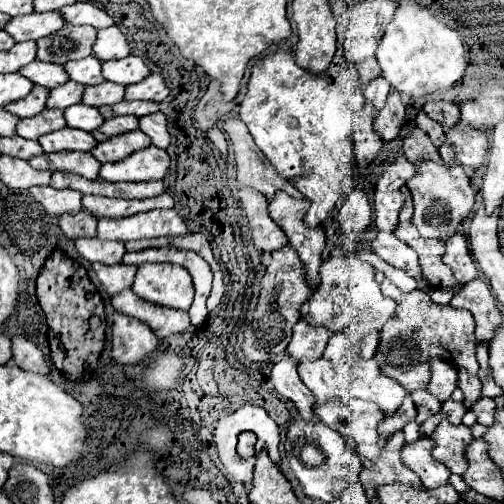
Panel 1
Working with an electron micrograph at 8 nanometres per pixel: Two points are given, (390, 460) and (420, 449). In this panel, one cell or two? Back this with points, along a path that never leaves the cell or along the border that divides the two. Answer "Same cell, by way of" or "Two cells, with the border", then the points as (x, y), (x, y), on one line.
Two cells, with the border (405, 442), (405, 447), (401, 450), (401, 460), (403, 460), (404, 465), (408, 469), (411, 469), (418, 475), (422, 486)

